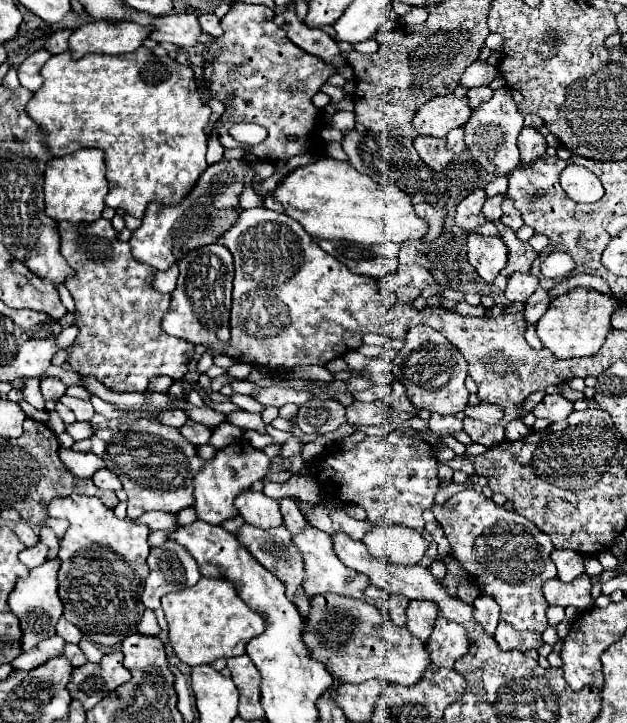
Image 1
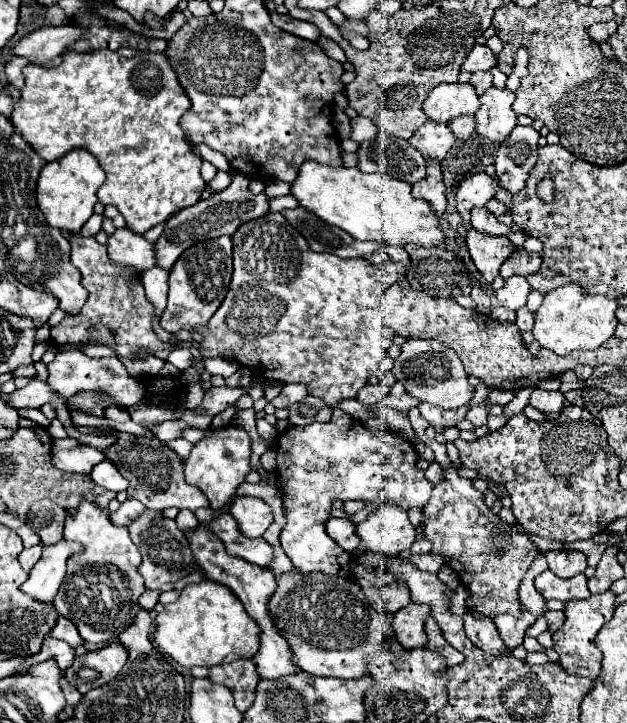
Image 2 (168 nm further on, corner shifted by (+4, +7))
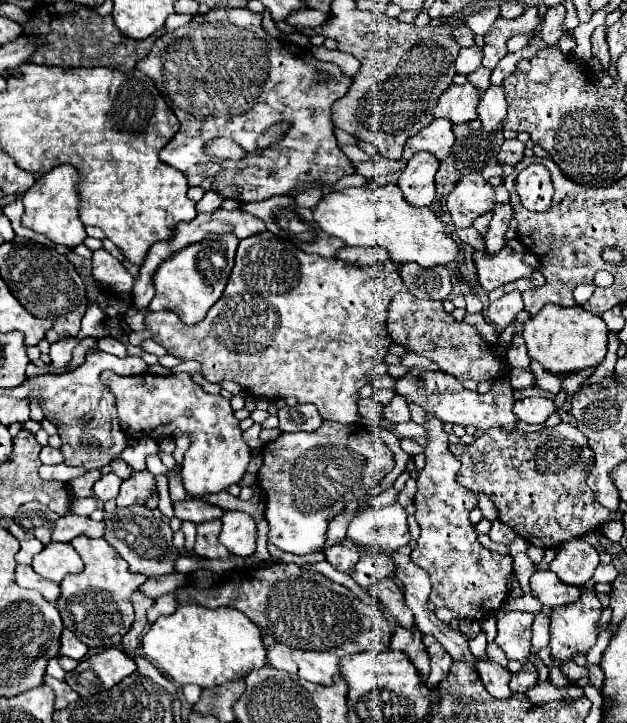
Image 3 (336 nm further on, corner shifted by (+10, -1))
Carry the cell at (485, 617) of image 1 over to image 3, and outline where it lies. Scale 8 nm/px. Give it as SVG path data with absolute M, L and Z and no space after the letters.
M485 657L485 659L477 659L477 671L481 675L485 689L493 697L497 697L497 699L509 699L511 697L511 689L509 689L511 673L503 665Z

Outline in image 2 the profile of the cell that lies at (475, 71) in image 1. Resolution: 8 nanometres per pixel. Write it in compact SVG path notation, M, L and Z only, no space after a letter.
M475 45L471 49L471 53L467 55L467 59L465 59L461 69L463 71L471 71L471 73L489 71L489 69L495 67L495 63L497 63L497 59L495 59L495 55L491 53L491 49L487 45Z

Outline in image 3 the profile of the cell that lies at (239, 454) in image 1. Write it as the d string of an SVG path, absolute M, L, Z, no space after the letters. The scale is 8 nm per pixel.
M103 371L101 383L107 385L115 395L117 417L121 429L127 435L135 439L139 439L139 431L147 433L153 439L170 437L172 434L191 435L191 447L183 459L183 485L191 497L221 493L229 485L241 481L251 459L251 449L243 441L239 419L235 419L227 399L223 399L221 395L205 393L189 373L167 377L157 377L153 373L121 377L113 371Z

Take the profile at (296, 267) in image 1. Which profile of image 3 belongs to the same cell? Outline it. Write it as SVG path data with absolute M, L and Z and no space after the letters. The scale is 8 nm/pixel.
M263 231L263 233L251 235L251 237L245 237L245 239L239 241L237 255L235 255L235 267L233 267L233 271L231 271L229 283L227 283L227 287L225 287L221 299L209 309L207 317L205 317L201 323L189 327L189 325L185 325L181 319L177 319L177 315L171 313L171 311L149 313L145 323L147 323L147 329L151 329L151 331L157 333L157 343L161 343L171 355L181 357L181 359L195 359L195 361L201 361L201 365L203 365L203 377L205 377L209 383L219 383L219 381L223 381L223 379L231 379L231 381L239 383L247 393L251 393L251 395L255 395L255 397L267 397L267 399L297 397L299 403L313 403L323 419L333 419L333 421L339 421L339 423L357 423L359 417L361 417L359 411L357 411L357 403L359 403L359 399L361 399L361 397L359 397L359 389L371 381L371 371L373 371L373 367L375 367L377 363L386 363L387 365L392 363L401 364L401 357L403 355L393 355L393 353L389 353L389 345L391 345L393 341L385 335L385 319L387 319L389 301L391 301L391 297L393 297L397 291L401 291L401 289L403 289L401 275L399 275L399 269L397 269L397 265L395 265L393 261L381 263L381 265L377 263L377 265L373 265L373 267L355 267L355 265L343 263L341 259L323 259L323 257L317 257L317 255L309 255L309 253L301 251L299 247L295 247L291 241L285 241L285 239L277 237L277 235L271 233L271 231Z

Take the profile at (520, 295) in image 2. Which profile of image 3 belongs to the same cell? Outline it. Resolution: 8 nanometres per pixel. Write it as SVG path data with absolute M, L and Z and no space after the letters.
M511 291L511 293L505 293L503 297L499 297L497 301L493 301L489 305L489 311L487 311L487 319L497 327L497 329L505 329L513 319L515 315L523 309L523 299L521 299L521 293L519 291Z

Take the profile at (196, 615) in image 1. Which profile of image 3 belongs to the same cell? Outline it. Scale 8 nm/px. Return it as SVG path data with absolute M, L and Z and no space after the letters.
M185 603L175 613L159 617L141 639L143 651L177 683L195 683L201 687L223 685L245 677L249 671L267 663L259 627L241 611L231 607L201 607Z

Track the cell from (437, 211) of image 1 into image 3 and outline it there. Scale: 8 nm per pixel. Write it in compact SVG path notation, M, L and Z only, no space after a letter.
M417 153L407 161L407 167L399 179L399 189L411 205L425 207L435 199L435 173L439 169L439 161L433 159L431 153Z

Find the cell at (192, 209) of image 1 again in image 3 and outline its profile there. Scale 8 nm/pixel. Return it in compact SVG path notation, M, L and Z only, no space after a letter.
M105 249L93 251L93 277L99 285L111 291L131 291L135 283L133 275L125 269L125 265Z

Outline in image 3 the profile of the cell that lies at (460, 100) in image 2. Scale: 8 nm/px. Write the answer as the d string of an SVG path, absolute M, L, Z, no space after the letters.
M451 85L441 97L437 99L437 105L433 109L433 117L445 117L453 123L469 123L477 119L477 103L479 103L479 91L471 85Z

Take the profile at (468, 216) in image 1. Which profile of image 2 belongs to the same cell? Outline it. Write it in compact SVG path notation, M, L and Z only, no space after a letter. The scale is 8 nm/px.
M477 173L465 181L461 181L455 201L459 215L469 221L469 213L473 207L485 207L497 193L499 183L495 177L489 177L487 173Z

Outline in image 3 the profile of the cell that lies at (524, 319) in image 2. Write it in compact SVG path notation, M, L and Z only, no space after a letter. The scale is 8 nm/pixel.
M515 335L511 341L511 351L507 351L507 359L513 367L529 367L529 355L527 355L527 347L525 341L521 339L521 335Z

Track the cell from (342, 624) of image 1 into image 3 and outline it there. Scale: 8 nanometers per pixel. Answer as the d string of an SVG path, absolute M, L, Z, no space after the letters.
M283 563L283 565L267 565L253 571L239 571L221 581L221 585L215 585L211 589L195 589L191 585L185 585L181 589L175 589L179 603L201 603L205 607L233 607L241 613L245 613L261 631L263 643L267 649L267 661L271 667L287 671L289 675L297 675L305 681L313 681L319 685L331 685L333 677L339 675L339 661L345 655L361 653L361 651L387 651L389 639L391 639L391 625L387 623L385 615L369 603L359 601L347 587L317 575L309 573L299 565Z

